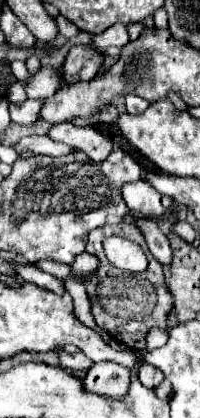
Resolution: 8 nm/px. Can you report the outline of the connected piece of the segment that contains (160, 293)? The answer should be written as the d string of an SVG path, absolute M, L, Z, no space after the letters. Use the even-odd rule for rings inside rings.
M119 223L119 225L103 225L95 231L89 233L89 241L87 241L87 251L97 255L101 265L95 273L85 277L85 287L93 287L95 291L91 293L91 303L93 303L93 315L95 321L109 331L109 335L113 339L117 339L121 345L129 347L131 351L145 351L145 337L151 331L151 327L159 327L163 331L167 331L167 317L173 311L173 299L171 293L165 285L165 277L163 277L163 265L149 253L143 235L139 233L139 229L135 225L129 223ZM107 235L121 235L125 239L131 239L135 243L141 245L141 249L147 253L149 257L149 267L143 273L127 273L127 271L119 271L115 269L105 253L103 253L103 239Z

